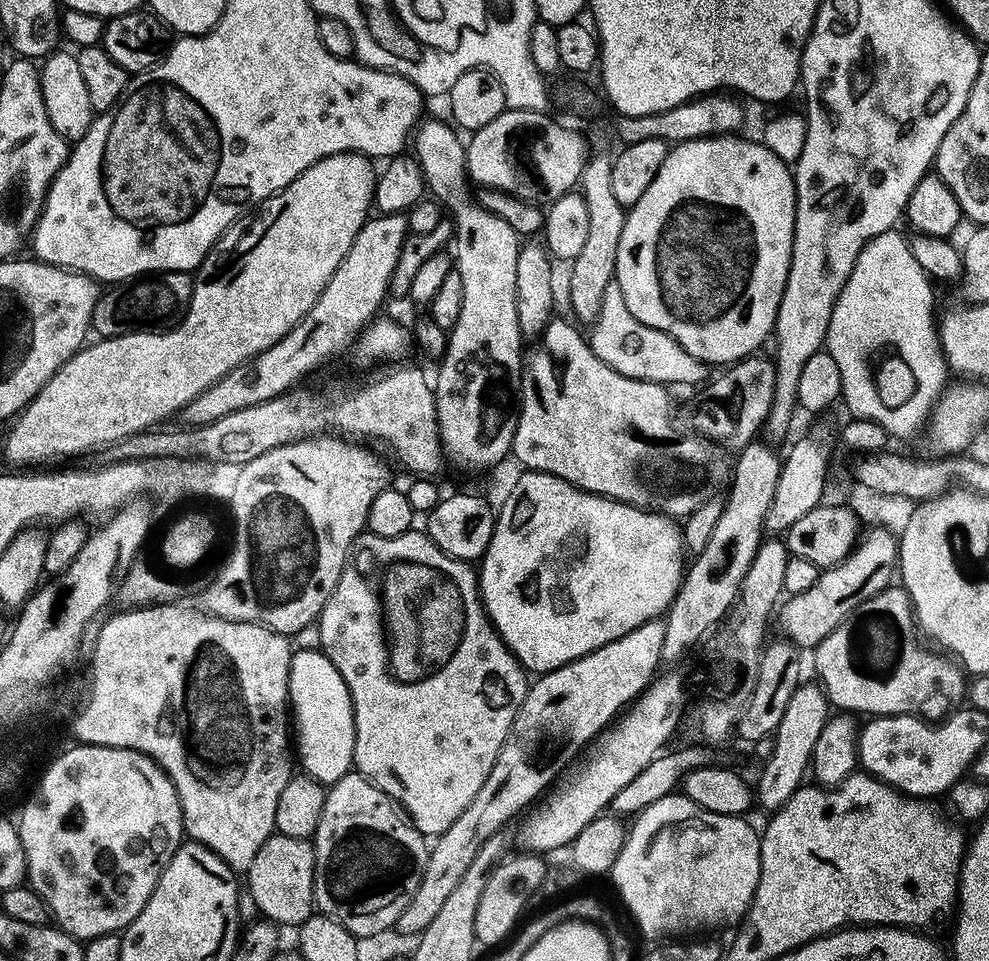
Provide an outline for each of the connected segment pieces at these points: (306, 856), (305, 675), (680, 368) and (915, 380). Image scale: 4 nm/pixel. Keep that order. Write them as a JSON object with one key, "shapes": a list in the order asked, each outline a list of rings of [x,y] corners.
{"shapes":[[[[273,834],[254,854],[246,873],[248,892],[256,903],[259,915],[277,925],[305,924],[314,915],[314,870],[316,869],[316,850],[311,839],[290,838]]],[[[293,651],[288,675],[288,702],[294,721],[294,752],[307,775],[319,784],[331,786],[353,767],[356,719],[352,713],[352,696],[340,671],[323,651]]],[[[614,282],[606,286],[601,310],[590,330],[590,345],[599,363],[612,367],[618,374],[626,375],[630,379],[665,386],[700,383],[703,385],[709,379],[709,365],[686,354],[686,350],[682,350],[678,342],[674,342],[674,338],[670,338],[662,330],[646,326],[638,322],[634,314],[630,314],[630,306],[626,306],[626,298],[622,298],[622,290]]],[[[893,230],[891,232],[883,232],[882,234],[878,234],[878,238],[874,238],[871,242],[864,247],[860,253],[858,254],[858,258],[854,262],[854,270],[850,270],[850,278],[846,278],[846,286],[842,286],[842,290],[838,294],[838,298],[836,299],[836,305],[834,306],[832,313],[830,314],[830,326],[828,327],[828,338],[826,341],[826,351],[830,355],[830,357],[834,358],[834,362],[837,363],[838,373],[841,374],[841,393],[842,400],[845,401],[848,406],[848,416],[855,418],[857,420],[875,420],[877,424],[881,424],[884,427],[885,432],[888,433],[889,437],[896,438],[896,435],[899,434],[902,438],[908,438],[911,436],[912,431],[916,428],[916,423],[920,420],[920,408],[916,404],[927,404],[931,405],[933,403],[934,398],[939,397],[942,392],[944,392],[946,388],[946,381],[944,379],[947,376],[950,376],[950,369],[947,364],[944,362],[944,352],[940,348],[940,337],[938,335],[937,325],[934,323],[934,316],[932,320],[932,287],[934,287],[933,281],[928,277],[928,275],[922,270],[922,266],[918,266],[918,261],[914,259],[914,254],[912,253],[912,245],[906,239],[904,240],[904,236],[900,233],[900,230]]]]}

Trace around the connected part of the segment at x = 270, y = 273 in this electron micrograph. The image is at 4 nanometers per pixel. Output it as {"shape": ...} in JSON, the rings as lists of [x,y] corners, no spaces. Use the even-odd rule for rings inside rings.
{"shape":[[[343,152],[342,154],[334,154],[333,156],[327,156],[326,158],[322,158],[318,162],[314,162],[314,166],[310,166],[306,169],[305,172],[303,172],[302,174],[298,174],[298,178],[294,178],[294,182],[290,182],[290,186],[286,186],[285,188],[283,188],[282,191],[276,193],[275,196],[270,197],[269,200],[266,200],[263,204],[259,205],[259,207],[255,209],[256,217],[253,218],[252,225],[247,224],[247,219],[241,218],[237,220],[236,223],[233,224],[232,227],[229,228],[228,231],[225,232],[219,240],[217,240],[215,246],[206,253],[206,255],[204,256],[204,260],[200,264],[200,267],[195,269],[194,277],[196,276],[196,285],[191,285],[190,288],[192,294],[192,301],[188,303],[188,311],[183,313],[182,319],[179,321],[179,323],[175,325],[175,327],[177,326],[177,328],[174,329],[173,332],[164,333],[140,332],[144,330],[128,330],[125,331],[123,334],[117,334],[115,336],[97,339],[97,344],[89,343],[87,346],[81,348],[80,351],[75,352],[75,354],[73,354],[69,358],[69,360],[66,361],[65,364],[61,366],[61,368],[52,375],[52,377],[50,378],[50,382],[46,382],[46,386],[42,386],[42,390],[40,391],[40,393],[36,395],[36,397],[33,398],[33,400],[25,406],[23,412],[19,413],[19,415],[15,417],[14,423],[11,425],[11,427],[13,426],[13,428],[9,430],[8,437],[6,437],[4,440],[5,458],[8,459],[9,462],[12,464],[32,464],[28,466],[40,466],[38,464],[42,463],[43,460],[56,460],[59,458],[59,456],[80,456],[83,454],[83,452],[94,451],[93,453],[95,453],[97,450],[104,449],[109,444],[116,444],[120,440],[126,439],[128,436],[136,435],[139,432],[146,432],[148,429],[155,429],[157,426],[163,425],[165,423],[163,422],[163,420],[166,419],[167,416],[174,415],[175,417],[177,413],[181,411],[181,409],[183,409],[185,406],[187,406],[188,403],[191,402],[192,399],[198,398],[198,396],[202,394],[205,390],[214,386],[214,384],[217,383],[220,379],[222,379],[226,373],[234,370],[234,368],[238,367],[240,364],[249,363],[249,361],[251,361],[253,357],[259,355],[260,352],[266,351],[268,348],[274,346],[274,344],[280,339],[282,339],[282,337],[286,335],[288,331],[295,327],[295,325],[299,323],[300,319],[302,319],[303,316],[308,311],[310,311],[311,307],[314,306],[316,302],[318,302],[319,295],[322,294],[322,292],[325,290],[327,283],[330,282],[330,278],[334,277],[334,272],[338,270],[339,264],[344,258],[346,258],[346,254],[350,250],[351,244],[355,240],[355,236],[358,234],[364,222],[368,220],[370,216],[370,211],[368,211],[368,207],[369,210],[373,207],[373,196],[376,193],[376,181],[378,177],[377,169],[372,169],[372,164],[373,161],[369,159],[369,157],[361,156],[358,152]]]}

